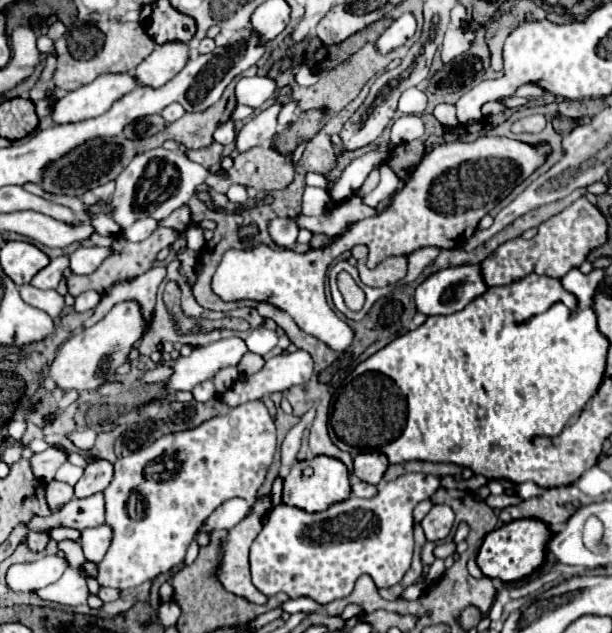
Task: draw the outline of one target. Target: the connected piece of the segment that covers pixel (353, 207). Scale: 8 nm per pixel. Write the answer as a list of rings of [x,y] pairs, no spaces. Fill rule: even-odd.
[[[371,172],[369,178],[365,180],[365,184],[361,186],[361,190],[349,198],[349,200],[343,200],[341,204],[337,204],[335,208],[331,208],[327,214],[319,216],[319,218],[311,218],[311,216],[299,216],[297,224],[299,228],[307,228],[311,230],[313,234],[321,232],[325,236],[339,236],[343,234],[349,226],[353,226],[355,222],[359,220],[365,220],[365,218],[371,218],[377,214],[375,208],[367,208],[363,202],[361,202],[361,194],[369,192],[371,188],[375,188],[375,184],[379,182],[379,172]]]

